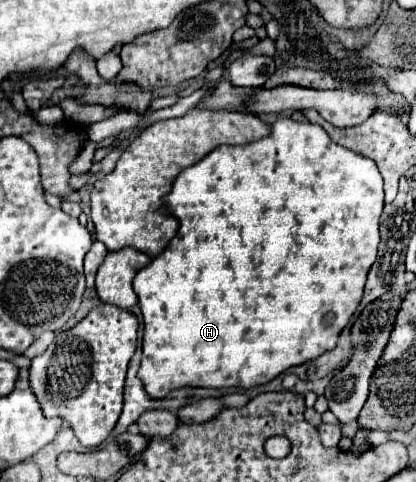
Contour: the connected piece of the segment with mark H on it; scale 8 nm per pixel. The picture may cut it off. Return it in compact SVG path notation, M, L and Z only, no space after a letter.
M288 117L278 119L272 125L272 133L260 141L248 145L222 145L208 153L204 159L188 167L174 181L172 193L164 199L170 213L180 221L180 229L170 245L154 257L144 269L134 277L134 291L138 295L138 305L144 315L144 355L138 371L146 393L152 399L164 399L172 389L178 387L256 387L272 381L286 369L312 361L326 351L334 349L342 329L348 325L352 313L356 311L362 291L366 285L366 275L376 261L380 243L380 215L384 209L382 175L376 163L364 155L358 155L338 143L334 143L320 125L296 123Z

